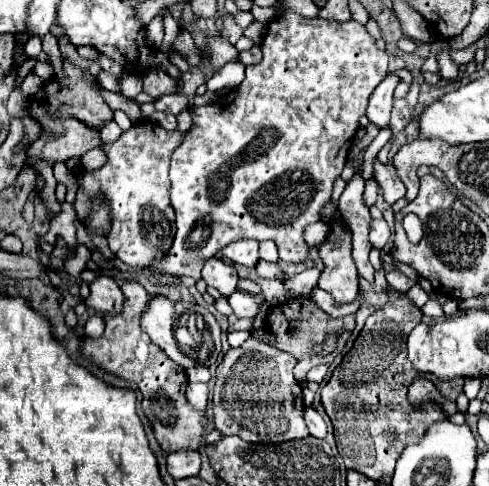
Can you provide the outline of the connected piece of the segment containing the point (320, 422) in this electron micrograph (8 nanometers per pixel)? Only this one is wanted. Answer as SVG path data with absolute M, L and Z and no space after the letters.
M311 406L305 410L305 422L307 422L307 428L309 428L311 436L315 436L315 438L325 438L325 434L327 434L325 420L323 420L321 414L319 414L317 410L313 410Z

